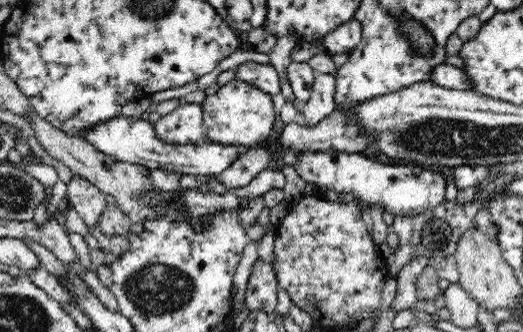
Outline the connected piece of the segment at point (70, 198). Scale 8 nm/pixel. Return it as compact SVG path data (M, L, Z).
M65 174L65 177L67 178L66 203L72 205L88 229L96 229L107 207L104 194L80 176Z

